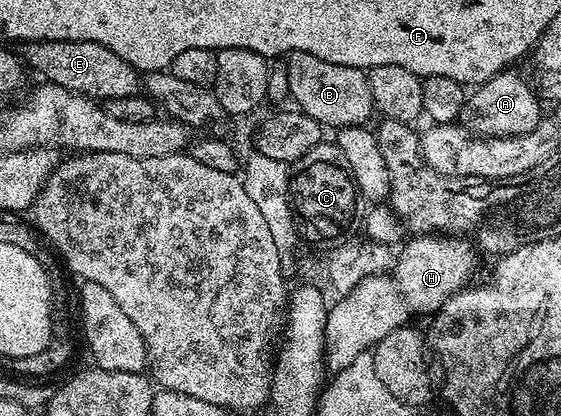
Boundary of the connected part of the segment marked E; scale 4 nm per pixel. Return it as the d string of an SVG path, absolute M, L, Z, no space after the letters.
M27 40L20 45L19 55L22 64L30 73L38 72L42 81L58 84L87 96L98 102L109 99L136 96L142 91L143 84L138 73L119 54L107 46L86 40Z

